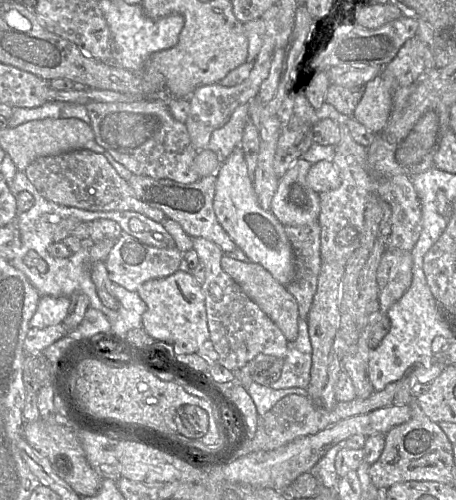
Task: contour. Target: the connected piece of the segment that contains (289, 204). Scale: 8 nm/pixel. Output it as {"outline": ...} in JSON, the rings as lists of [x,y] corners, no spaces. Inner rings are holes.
{"outline":[[[300,158],[279,181],[270,211],[283,226],[303,226],[318,221],[319,194],[306,183],[311,166]]]}

